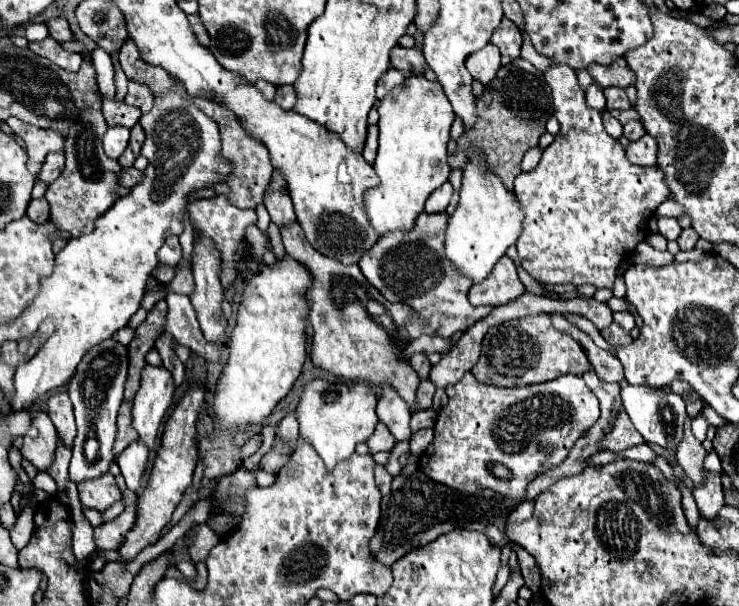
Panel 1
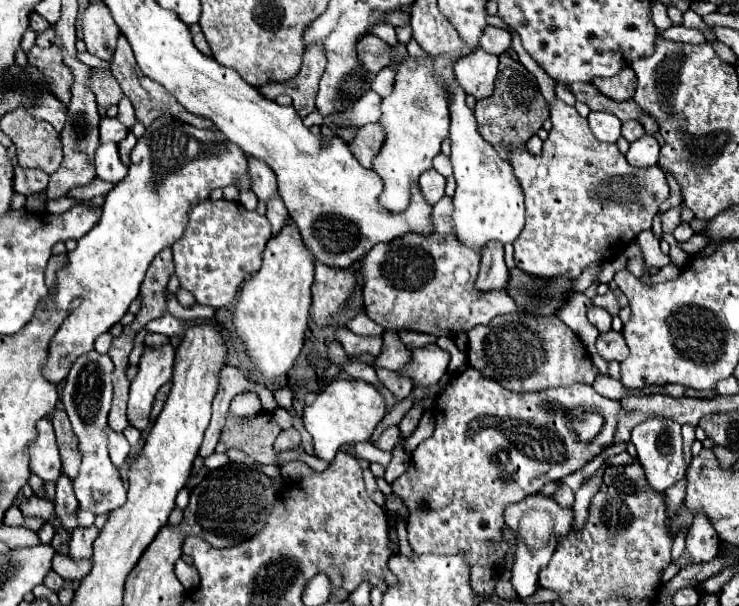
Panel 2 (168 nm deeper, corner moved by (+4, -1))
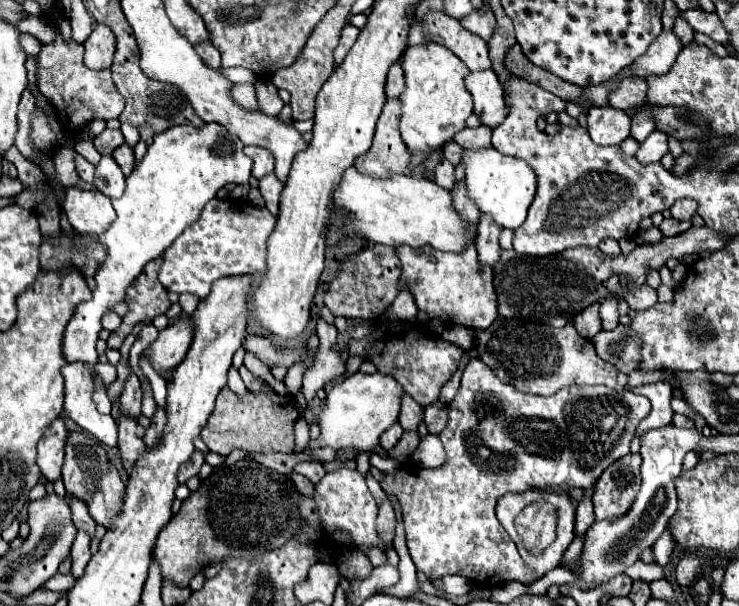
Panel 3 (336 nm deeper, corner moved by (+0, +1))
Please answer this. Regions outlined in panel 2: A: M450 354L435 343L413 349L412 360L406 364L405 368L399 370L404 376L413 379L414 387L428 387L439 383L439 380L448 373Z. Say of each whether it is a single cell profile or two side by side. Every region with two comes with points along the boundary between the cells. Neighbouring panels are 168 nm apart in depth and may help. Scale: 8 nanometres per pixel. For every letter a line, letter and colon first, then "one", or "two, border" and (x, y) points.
A: one

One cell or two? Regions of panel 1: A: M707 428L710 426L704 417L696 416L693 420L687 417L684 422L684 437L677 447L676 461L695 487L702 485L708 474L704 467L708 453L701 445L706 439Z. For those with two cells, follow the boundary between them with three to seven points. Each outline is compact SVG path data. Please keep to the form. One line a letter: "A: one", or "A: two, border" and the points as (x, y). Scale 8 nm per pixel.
A: two, border (692, 420), (692, 435), (700, 443)

